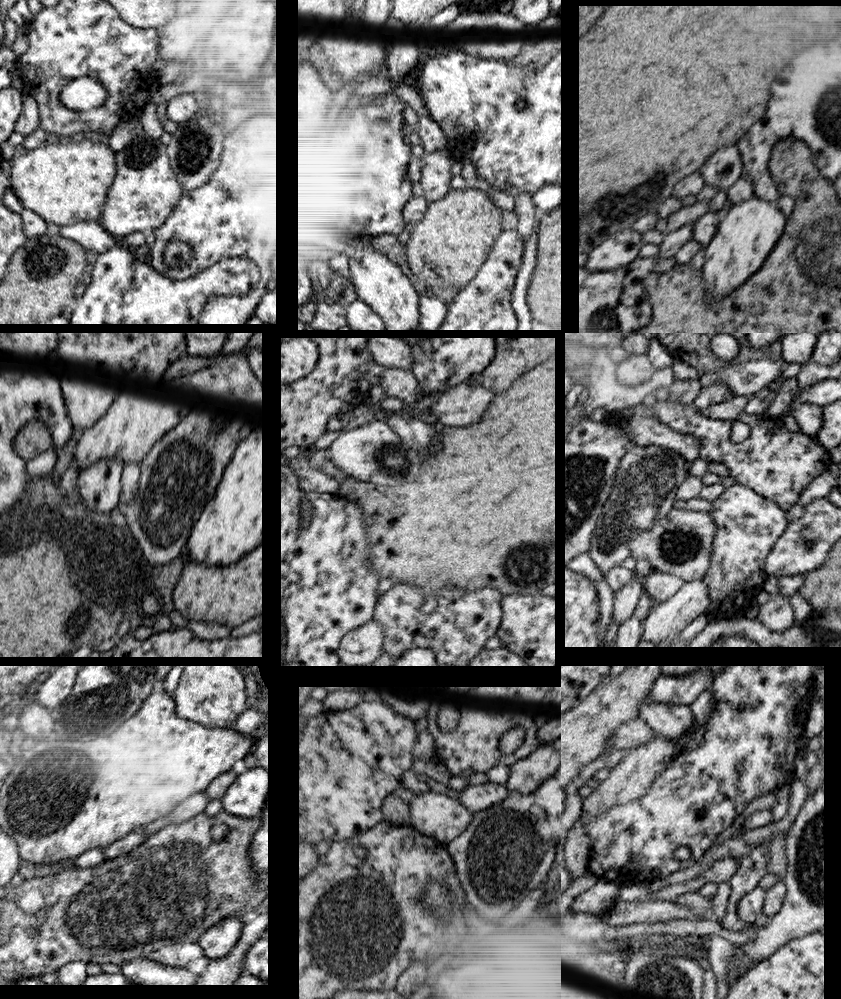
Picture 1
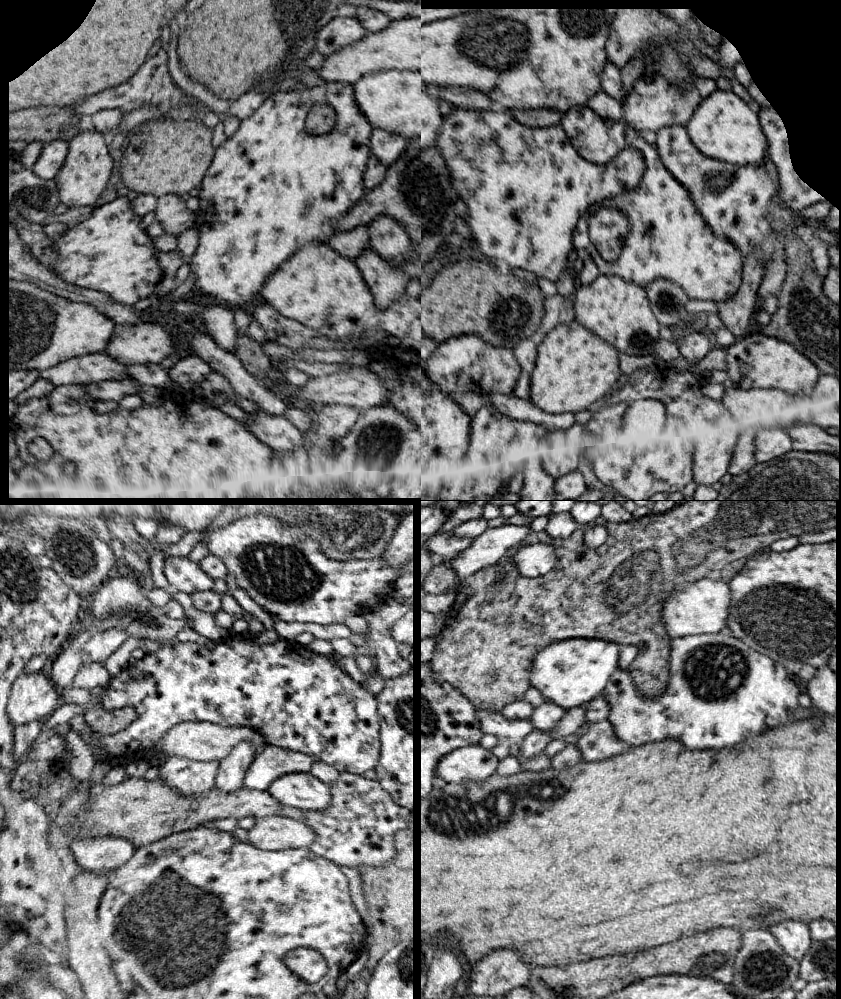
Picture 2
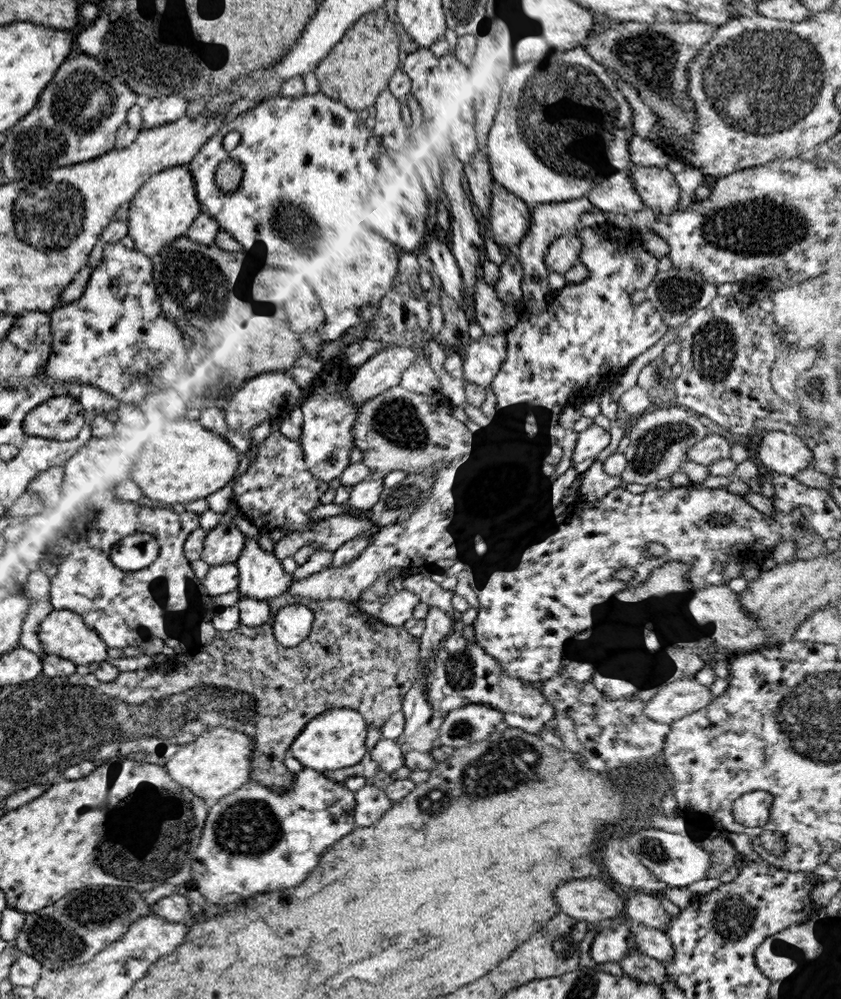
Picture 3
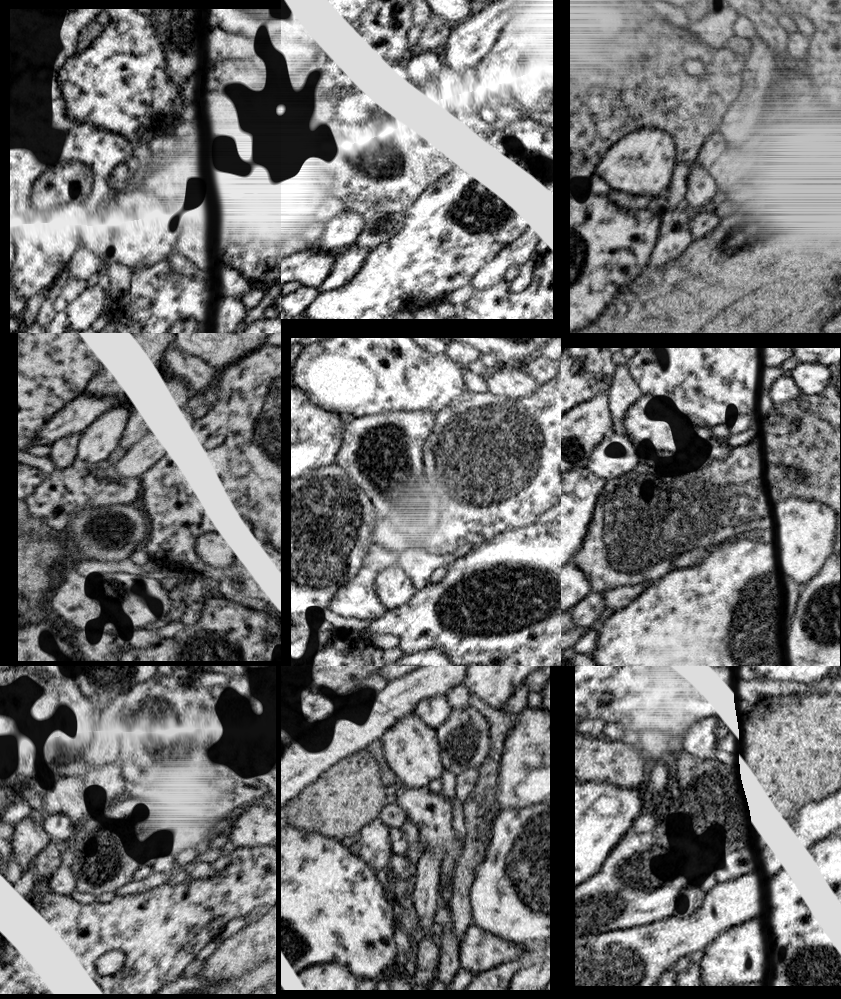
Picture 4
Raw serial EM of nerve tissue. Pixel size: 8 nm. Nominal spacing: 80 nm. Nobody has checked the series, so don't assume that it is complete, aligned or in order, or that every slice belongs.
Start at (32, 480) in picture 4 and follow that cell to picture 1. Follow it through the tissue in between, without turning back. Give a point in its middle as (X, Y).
(598, 315)

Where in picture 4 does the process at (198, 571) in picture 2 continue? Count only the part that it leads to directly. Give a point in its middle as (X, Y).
(29, 839)

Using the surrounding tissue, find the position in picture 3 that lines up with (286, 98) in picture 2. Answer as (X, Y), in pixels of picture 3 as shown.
(237, 124)

